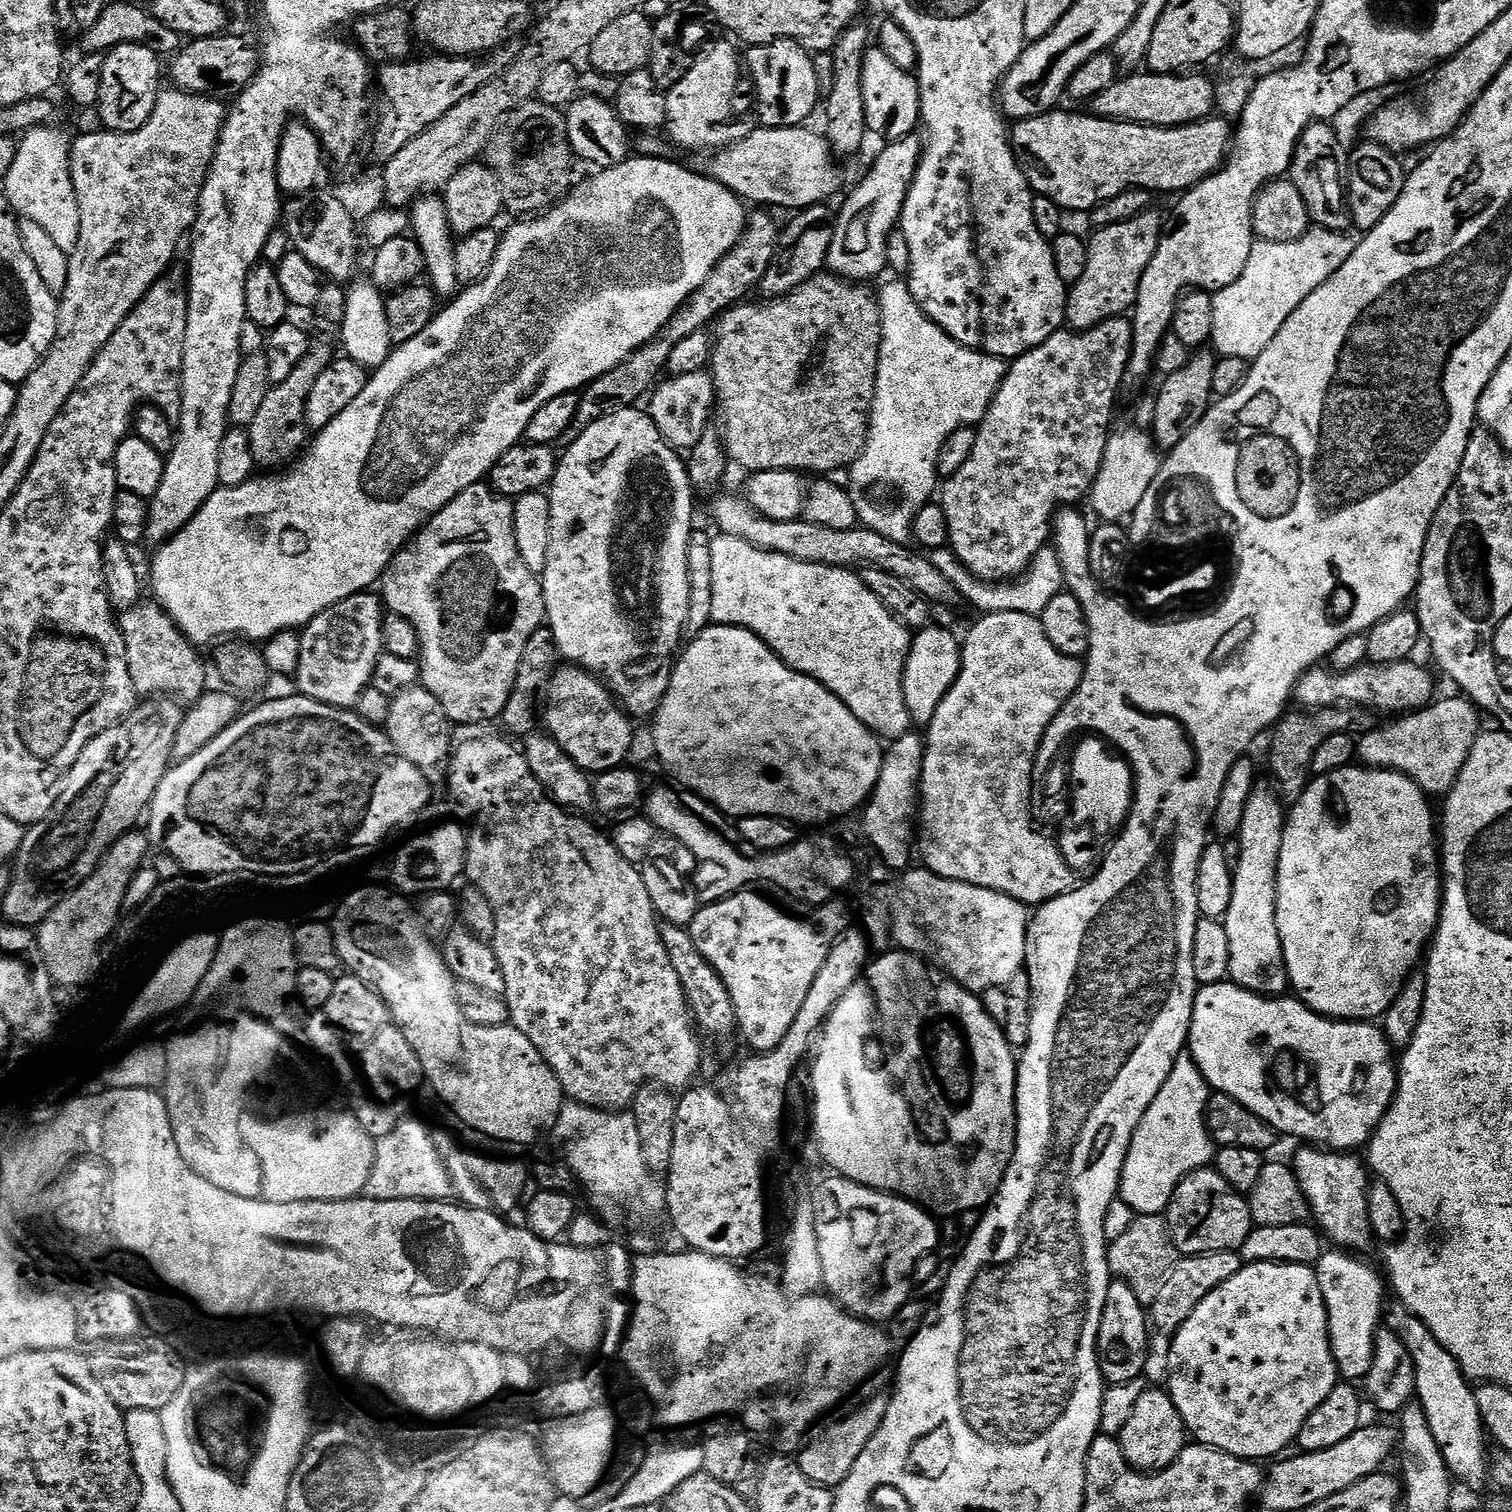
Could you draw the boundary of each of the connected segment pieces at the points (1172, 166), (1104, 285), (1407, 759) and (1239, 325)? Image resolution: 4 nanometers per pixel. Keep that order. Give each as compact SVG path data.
M1053 110L1041 116L1015 121L1010 128L1010 139L1012 141L1012 150L1016 153L1020 167L1028 174L1028 182L1032 185L1033 193L1036 196L1050 198L1060 209L1067 210L1069 213L1071 213L1070 211L1084 212L1084 214L1091 213L1097 204L1101 204L1118 194L1122 194L1127 188L1146 188L1153 194L1159 194L1159 192L1183 194L1188 189L1193 188L1199 180L1204 180L1207 176L1211 176L1217 168L1221 167L1227 161L1230 155L1230 145L1234 140L1233 125L1228 125L1224 120L1216 120L1217 118L1201 120L1198 124L1182 124L1178 128L1150 128L1147 124L1128 124L1124 120L1105 120L1095 114L1083 116L1080 112L1060 111Z
M1155 210L1099 229L1088 245L1086 270L1082 278L1071 285L1066 309L1067 323L1073 329L1083 330L1131 313L1136 306L1142 274L1146 274L1146 266L1150 266L1165 231L1166 223Z
M1467 698L1459 699L1437 699L1427 708L1395 719L1398 721L1394 724L1365 731L1358 740L1359 763L1370 768L1393 768L1396 772L1405 772L1432 798L1451 792L1476 737L1482 732L1481 713L1476 705Z
M1309 227L1308 233L1294 242L1266 242L1257 239L1250 250L1246 270L1230 286L1213 295L1214 330L1211 343L1220 356L1257 360L1276 340L1290 314L1325 284L1354 254L1357 246L1348 232Z

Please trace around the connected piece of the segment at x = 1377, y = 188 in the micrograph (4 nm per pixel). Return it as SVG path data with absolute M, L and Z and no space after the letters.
M1363 142L1364 144L1360 144L1355 149L1354 147L1349 151L1348 154L1348 171L1346 173L1346 203L1348 205L1349 213L1352 217L1353 225L1358 229L1361 228L1361 233L1367 234L1372 231L1374 226L1378 226L1378 222L1382 222L1382 218L1386 218L1386 214L1390 214L1392 212L1392 207L1394 206L1394 202L1398 202L1398 198L1402 194L1402 190L1404 189L1404 182L1406 179L1406 168L1403 168L1400 165L1401 157L1397 155L1397 153L1391 152L1389 148L1384 148L1381 144L1373 144L1371 142Z

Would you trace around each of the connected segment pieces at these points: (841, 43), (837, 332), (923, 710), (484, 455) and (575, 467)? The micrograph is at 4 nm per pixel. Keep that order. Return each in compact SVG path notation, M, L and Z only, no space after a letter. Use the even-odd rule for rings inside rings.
M857 22L841 34L836 47L831 51L834 58L834 86L826 94L826 104L828 100L828 132L826 131L826 139L831 144L833 153L840 158L854 155L863 146L864 139L869 139L870 136L868 123L866 122L866 98L862 98L862 80L864 53L868 51L873 40L873 29L871 32L863 22Z
M817 274L798 286L790 294L765 299L764 304L741 302L735 308L729 308L719 317L720 329L714 332L714 347L710 361L712 380L716 383L716 398L718 408L724 411L723 439L726 441L726 451L733 465L741 464L748 468L749 473L765 472L766 470L786 470L791 468L801 474L820 472L816 474L836 474L839 468L847 469L860 457L864 444L868 441L868 423L872 411L872 401L876 398L876 375L880 361L880 301L875 291L868 289L864 282L845 280L835 274Z
M929 626L921 628L913 635L912 649L908 652L908 661L904 671L904 693L912 719L917 725L927 726L932 723L938 706L960 677L964 666L964 649L961 637L956 637L948 628Z
M636 154L613 168L597 173L593 180L588 180L585 184L577 183L559 204L543 214L535 218L517 219L520 221L508 233L505 231L501 235L493 262L483 277L469 283L455 299L445 303L448 305L445 308L443 305L437 311L422 334L393 347L388 353L388 361L369 375L368 385L362 394L358 394L358 398L354 398L354 402L350 402L350 406L346 406L338 418L315 433L316 441L314 436L295 463L283 470L269 471L272 472L269 476L256 474L242 484L217 488L182 531L155 549L156 557L152 560L152 588L157 596L155 599L193 644L203 646L215 632L220 632L223 628L237 628L264 642L281 628L309 624L323 608L329 608L353 592L371 589L383 577L393 556L437 512L458 498L462 490L481 483L491 473L498 458L502 458L510 446L525 439L530 418L534 418L536 411L550 402L550 398L558 398L558 394L563 392L583 389L602 374L614 370L614 366L631 358L634 350L661 335L682 305L688 303L689 298L704 285L706 278L710 278L714 268L720 264L720 259L744 237L744 229L748 227L750 212L745 201L719 184L711 175L699 176L698 173L675 164L672 158Z
M639 407L617 408L615 412L606 412L598 422L590 425L585 432L579 433L576 441L559 457L556 473L547 489L550 502L550 550L548 561L542 573L544 586L544 610L547 627L552 629L556 651L565 661L582 665L598 673L606 681L617 701L622 705L629 717L655 717L656 711L664 700L666 690L672 681L674 661L682 648L685 639L684 627L690 610L690 542L694 525L692 525L692 495L694 489L692 479L688 477L688 466L685 457L671 442L660 433L660 427L652 421L647 411L639 412ZM660 664L660 682L654 682L652 674Z

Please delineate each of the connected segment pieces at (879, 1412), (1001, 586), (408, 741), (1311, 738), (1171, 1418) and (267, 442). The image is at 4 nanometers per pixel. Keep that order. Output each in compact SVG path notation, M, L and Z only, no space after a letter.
M887 1395L870 1397L861 1408L854 1409L845 1420L830 1425L812 1445L809 1443L799 1449L800 1469L811 1484L817 1484L819 1488L836 1490L842 1482L846 1482L850 1470L854 1470L854 1464L861 1457L862 1450L870 1446L870 1440L874 1438L878 1426L882 1426L882 1418L886 1418L888 1401Z
M1045 546L1040 553L1033 558L1028 565L1028 571L1022 576L1017 576L1015 580L1003 582L993 582L991 580L980 580L963 562L956 556L955 552L948 550L943 553L944 557L939 557L938 566L942 571L955 579L961 597L977 608L977 613L987 614L990 612L1018 612L1040 616L1050 606L1059 592L1065 591L1066 579L1065 568L1060 561L1055 547Z
M404 686L392 696L386 731L394 746L407 760L425 770L436 768L440 763L441 767L454 748L454 725L446 710L442 710L438 698L434 698L432 691L423 686Z
M1348 706L1318 708L1309 712L1304 710L1299 711L1289 711L1281 719L1280 723L1275 725L1274 731L1271 733L1271 736L1273 735L1272 768L1276 771L1277 778L1280 779L1281 785L1279 784L1279 787L1282 789L1283 795L1292 802L1299 800L1300 795L1308 789L1310 777L1312 776L1314 750L1318 750L1318 746L1322 746L1322 742L1326 742L1326 738L1330 738L1330 734L1352 732L1356 728L1368 730L1374 724L1374 721L1372 721L1373 713L1371 711L1353 710Z
M1160 1387L1152 1388L1137 1398L1136 1405L1124 1424L1124 1433L1119 1433L1118 1439L1126 1462L1135 1472L1163 1474L1180 1459L1189 1443L1190 1433L1185 1428L1182 1414L1178 1414L1171 1396Z
M313 343L308 353L298 362L294 374L290 374L286 382L270 388L265 402L258 409L258 414L254 415L251 424L246 428L250 438L250 450L257 465L287 465L305 447L310 436L310 429L306 423L306 402L310 398L310 390L314 390L314 382L318 382L318 374L329 368L333 359L334 353L330 345Z

